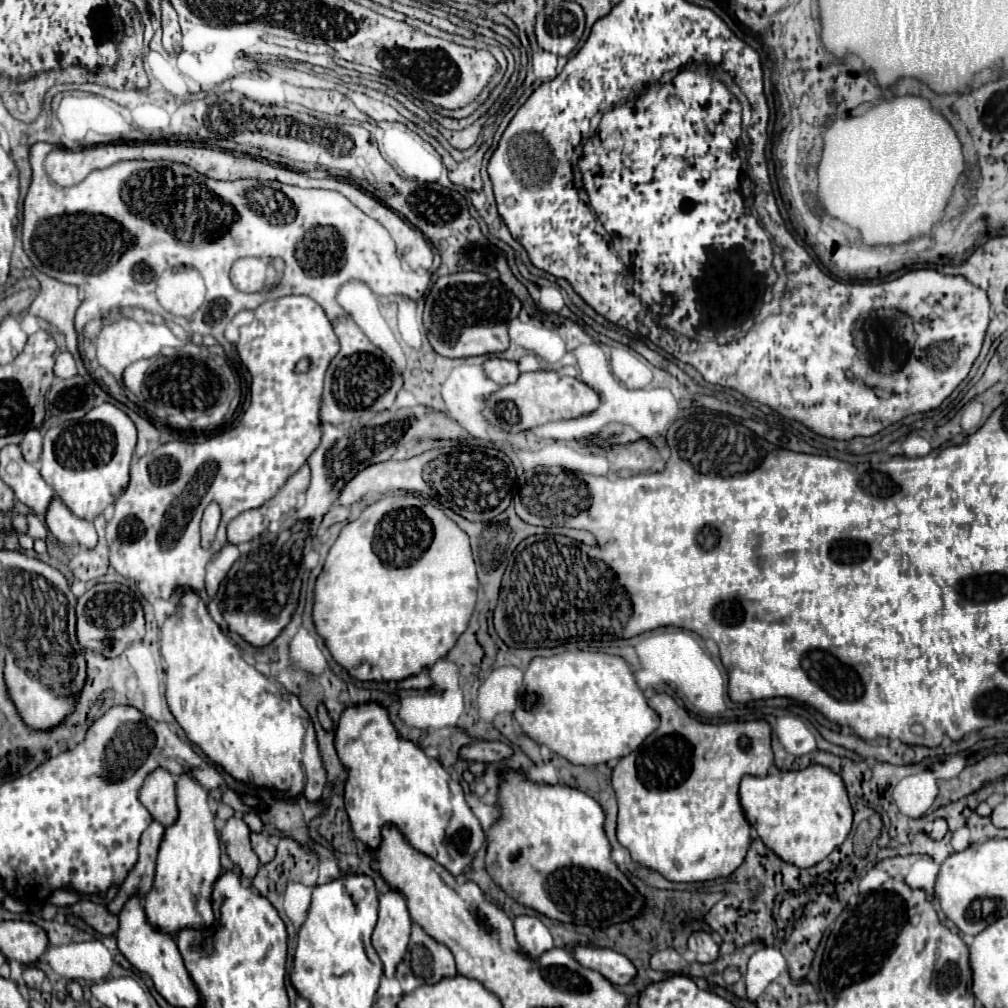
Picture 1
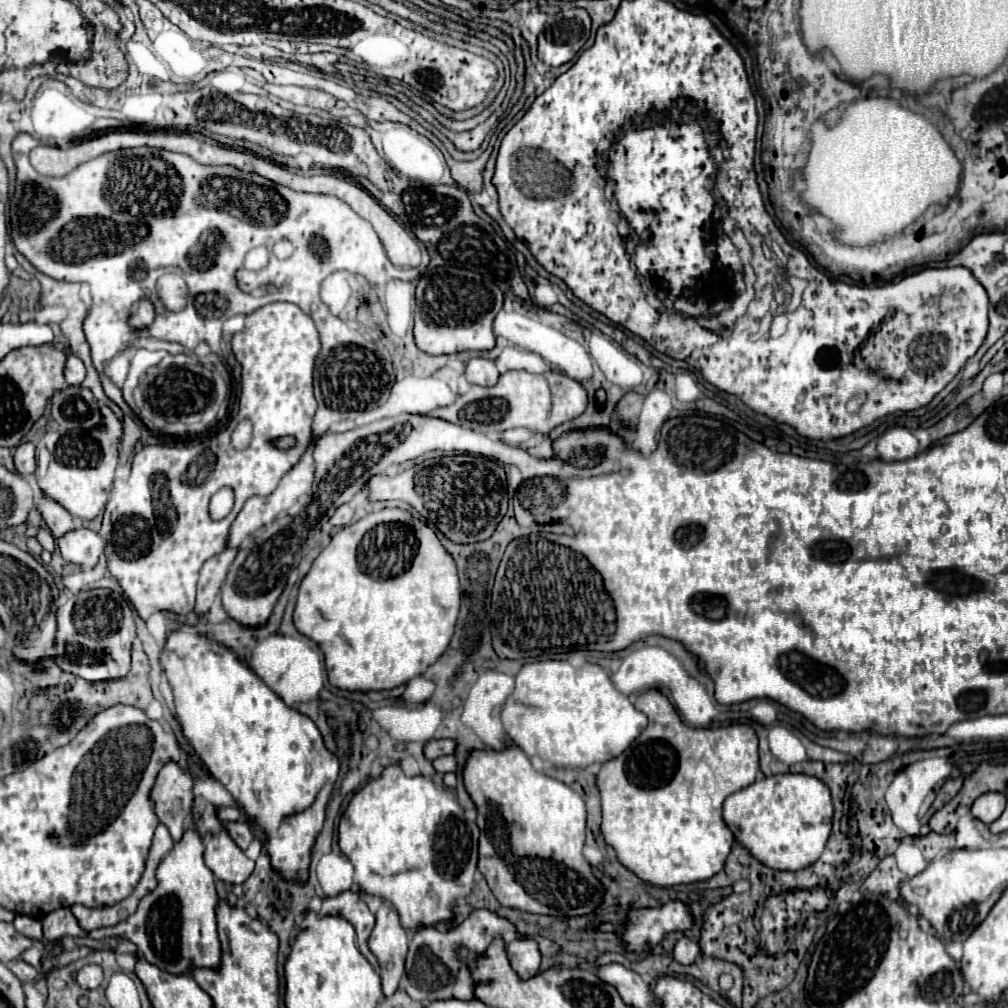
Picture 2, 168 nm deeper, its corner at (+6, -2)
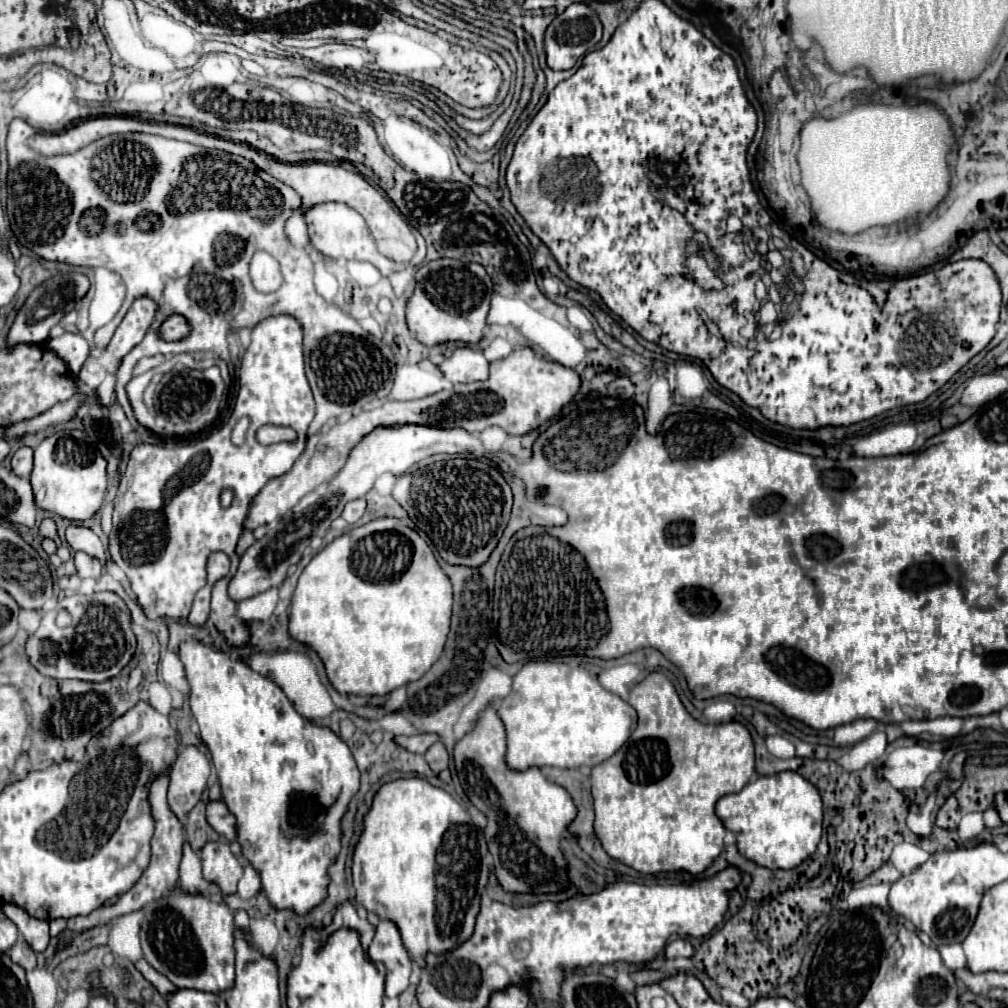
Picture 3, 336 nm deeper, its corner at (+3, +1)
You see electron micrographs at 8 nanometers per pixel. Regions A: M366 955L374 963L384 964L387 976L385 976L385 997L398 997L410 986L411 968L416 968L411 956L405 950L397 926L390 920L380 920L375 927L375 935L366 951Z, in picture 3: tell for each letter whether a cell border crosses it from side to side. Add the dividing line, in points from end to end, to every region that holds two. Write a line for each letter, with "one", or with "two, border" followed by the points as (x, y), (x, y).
A: one

